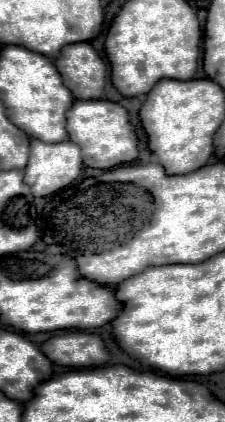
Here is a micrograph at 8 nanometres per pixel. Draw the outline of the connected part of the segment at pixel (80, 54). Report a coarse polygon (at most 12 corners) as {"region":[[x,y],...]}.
{"region":[[88,42],[54,66],[74,98],[102,98],[106,64]]}

